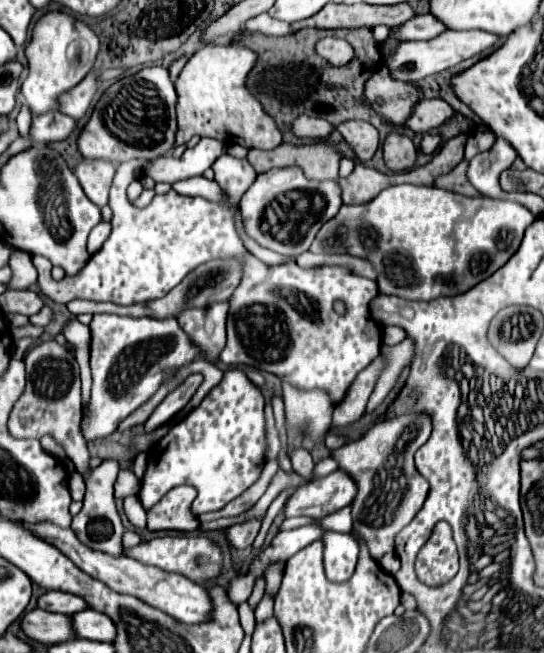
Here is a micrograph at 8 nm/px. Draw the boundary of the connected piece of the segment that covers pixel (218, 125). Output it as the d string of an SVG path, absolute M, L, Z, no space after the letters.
M204 46L194 52L178 74L174 88L178 94L176 102L176 146L186 144L192 136L216 138L226 144L240 144L246 148L274 150L282 144L274 120L262 110L262 104L246 92L246 72L256 64L256 56L244 46Z

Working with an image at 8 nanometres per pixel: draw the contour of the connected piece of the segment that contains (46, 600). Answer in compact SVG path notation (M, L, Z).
M44 592L38 598L38 608L70 616L70 614L76 614L80 610L86 610L88 604L80 596L74 596L68 592Z

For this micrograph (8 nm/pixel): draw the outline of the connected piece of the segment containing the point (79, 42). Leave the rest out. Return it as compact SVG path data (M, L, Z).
M50 10L40 16L32 28L32 40L24 50L28 60L28 76L22 82L22 94L32 114L38 116L42 112L56 110L58 94L74 88L80 80L84 80L84 76L94 66L98 50L98 36L82 20L76 20L74 16L60 10Z

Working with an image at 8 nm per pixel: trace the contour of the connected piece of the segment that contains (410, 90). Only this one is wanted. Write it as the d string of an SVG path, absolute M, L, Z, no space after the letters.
M386 68L374 72L364 88L364 100L390 124L404 124L414 104L418 102L418 88L400 80L390 80Z

